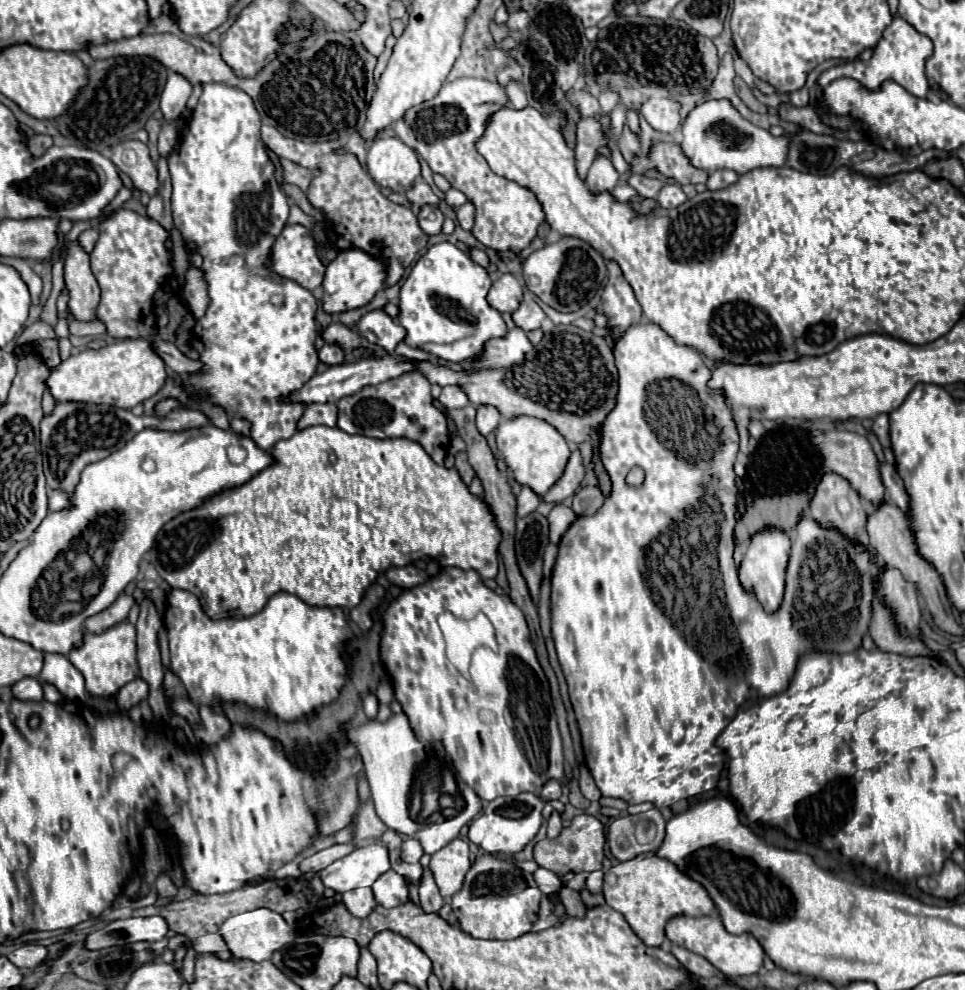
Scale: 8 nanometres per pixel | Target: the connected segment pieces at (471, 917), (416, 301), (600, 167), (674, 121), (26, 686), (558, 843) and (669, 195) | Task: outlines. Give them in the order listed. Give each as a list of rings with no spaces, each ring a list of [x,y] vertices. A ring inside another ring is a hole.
[[[481,854],[465,874],[463,888],[451,898],[451,906],[461,930],[473,938],[513,940],[521,934],[527,934],[535,924],[541,896],[543,894],[539,892],[533,874],[515,868],[515,864],[507,860]]]
[[[451,242],[431,246],[411,268],[411,274],[399,290],[397,322],[405,328],[405,344],[425,350],[449,362],[469,362],[481,354],[489,338],[507,334],[501,314],[485,300],[491,288],[487,270],[471,260]]]
[[[599,156],[599,158],[593,162],[593,166],[591,166],[591,170],[589,170],[585,182],[587,182],[587,188],[591,190],[591,194],[611,192],[611,190],[617,186],[617,182],[619,182],[619,174],[617,174],[617,170],[613,168],[613,164],[611,164],[609,158]]]
[[[649,98],[641,106],[641,116],[649,122],[649,126],[657,132],[677,134],[681,126],[679,104],[667,98]]]
[[[23,678],[17,684],[13,684],[13,696],[19,700],[41,700],[43,688],[37,678]]]
[[[579,814],[571,820],[567,828],[561,830],[557,838],[545,838],[535,844],[533,848],[533,860],[541,866],[557,874],[559,878],[565,876],[567,872],[595,872],[601,870],[601,862],[605,856],[605,828],[603,824],[589,814]]]
[[[667,184],[667,186],[663,186],[659,190],[659,196],[657,196],[657,202],[659,202],[661,208],[677,208],[685,200],[687,200],[687,196],[683,194],[683,190],[681,190],[679,184]]]

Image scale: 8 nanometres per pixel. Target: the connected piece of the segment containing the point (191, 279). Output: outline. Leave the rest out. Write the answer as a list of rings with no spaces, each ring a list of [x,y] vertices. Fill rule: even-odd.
[[[189,266],[187,270],[187,282],[185,282],[185,300],[187,308],[195,318],[201,318],[207,310],[207,284],[203,282],[203,272],[195,266]]]

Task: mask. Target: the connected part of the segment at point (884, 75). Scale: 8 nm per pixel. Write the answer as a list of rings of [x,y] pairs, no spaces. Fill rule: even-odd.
[[[895,16],[891,26],[887,26],[881,40],[877,42],[871,60],[867,60],[867,62],[847,62],[847,64],[839,64],[839,66],[833,66],[833,68],[825,70],[819,76],[819,88],[825,88],[829,82],[833,82],[837,78],[843,78],[843,76],[859,80],[869,90],[877,90],[885,80],[893,80],[893,82],[901,84],[905,90],[909,90],[911,94],[915,94],[919,98],[925,98],[927,90],[929,90],[929,82],[927,82],[927,76],[925,76],[925,62],[931,56],[931,50],[933,50],[933,42],[925,34],[917,32],[911,24],[903,22],[903,18]]]

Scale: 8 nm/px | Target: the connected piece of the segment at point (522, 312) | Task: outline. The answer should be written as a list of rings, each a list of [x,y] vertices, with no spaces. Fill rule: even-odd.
[[[523,300],[521,306],[513,312],[513,320],[519,328],[523,328],[525,332],[541,328],[543,320],[545,320],[545,312],[539,308],[539,304],[535,300]]]

